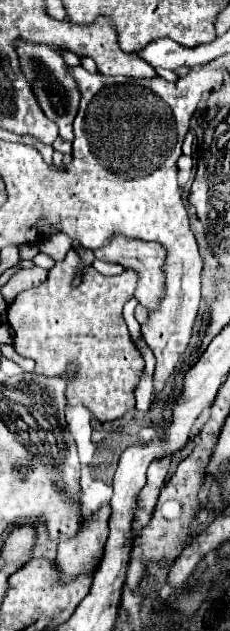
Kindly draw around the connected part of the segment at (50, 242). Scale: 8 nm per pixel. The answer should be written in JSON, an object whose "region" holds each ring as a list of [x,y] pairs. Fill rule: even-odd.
{"region":[[[59,231],[59,233],[43,239],[41,245],[39,245],[39,249],[45,251],[47,255],[51,255],[55,261],[57,261],[57,259],[63,259],[63,255],[71,249],[71,237],[69,237],[67,233]]]}

